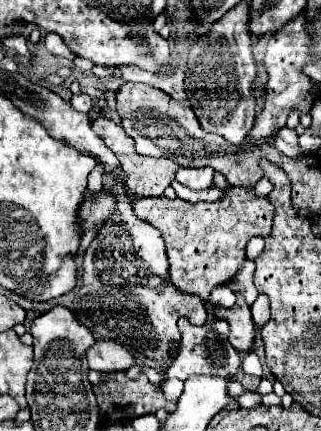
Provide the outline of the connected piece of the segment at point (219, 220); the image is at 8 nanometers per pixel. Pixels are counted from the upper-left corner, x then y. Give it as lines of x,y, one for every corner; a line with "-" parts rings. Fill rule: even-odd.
230,188
222,200
198,204
188,204
180,198
170,200
166,196
134,196
134,212
140,220
146,220
160,230
166,244
172,284
178,290
196,294
208,302
212,288
232,280
246,260
246,240
250,236
265,238
270,234
275,208
266,198
258,198
254,190

